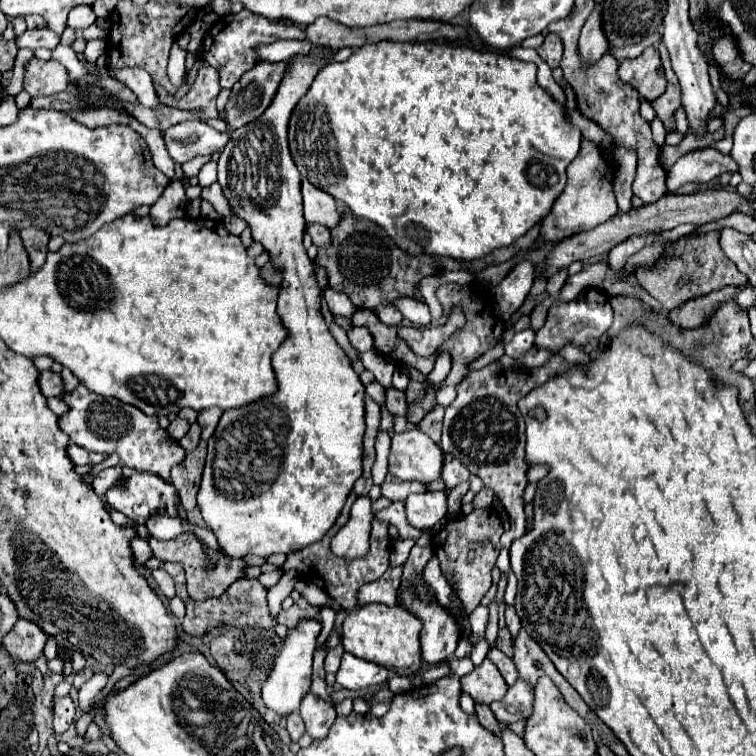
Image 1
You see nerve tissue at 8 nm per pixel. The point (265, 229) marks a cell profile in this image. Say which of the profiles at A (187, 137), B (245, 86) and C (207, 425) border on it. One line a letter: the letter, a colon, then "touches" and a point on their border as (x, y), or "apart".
A: touches (227, 142)
B: touches (269, 102)
C: touches (216, 425)

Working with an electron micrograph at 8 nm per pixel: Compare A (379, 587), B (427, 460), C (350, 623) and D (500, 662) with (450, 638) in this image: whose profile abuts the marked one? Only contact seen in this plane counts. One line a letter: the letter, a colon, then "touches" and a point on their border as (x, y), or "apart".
A: touches (398, 594)
B: apart
C: touches (420, 629)
D: apart

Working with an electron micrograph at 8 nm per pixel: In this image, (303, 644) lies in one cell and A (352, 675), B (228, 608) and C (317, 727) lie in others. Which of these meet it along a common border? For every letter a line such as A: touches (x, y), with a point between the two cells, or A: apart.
A: apart
B: touches (303, 617)
C: touches (302, 698)

